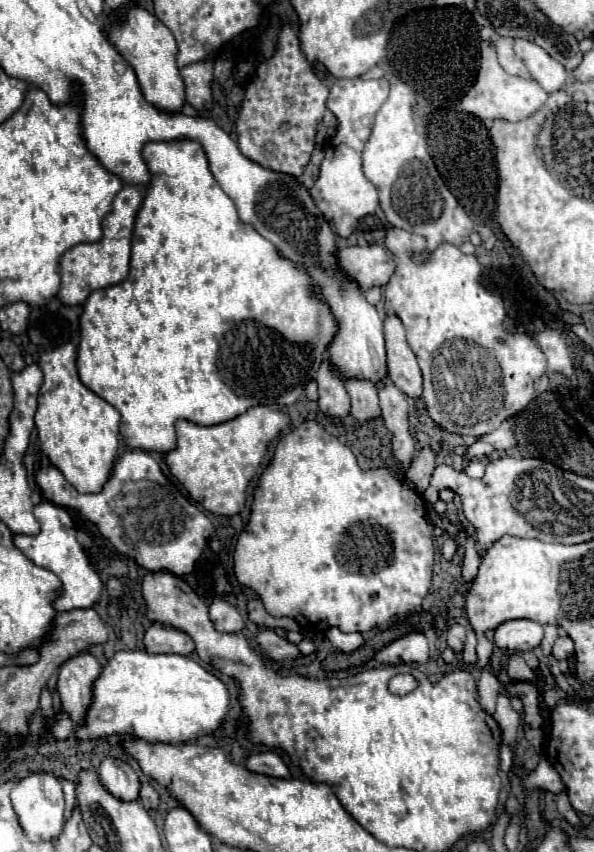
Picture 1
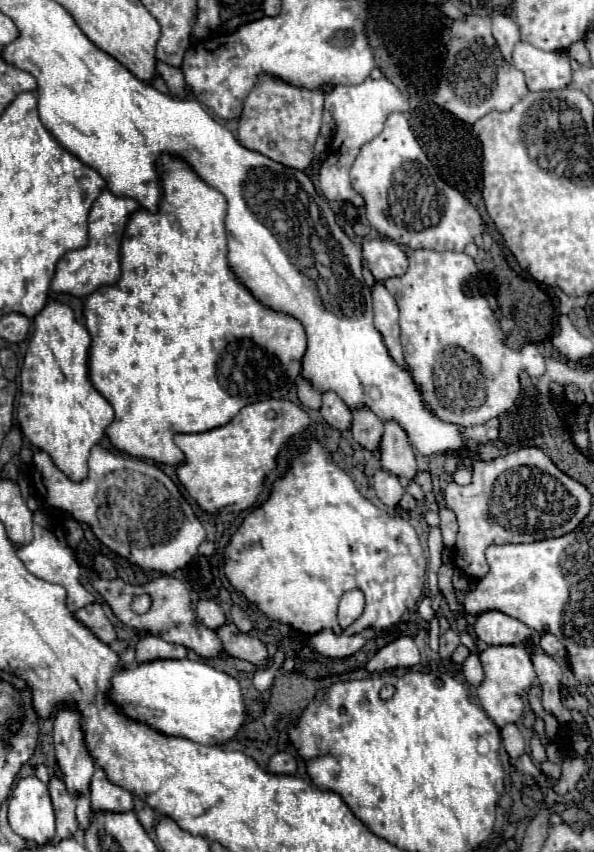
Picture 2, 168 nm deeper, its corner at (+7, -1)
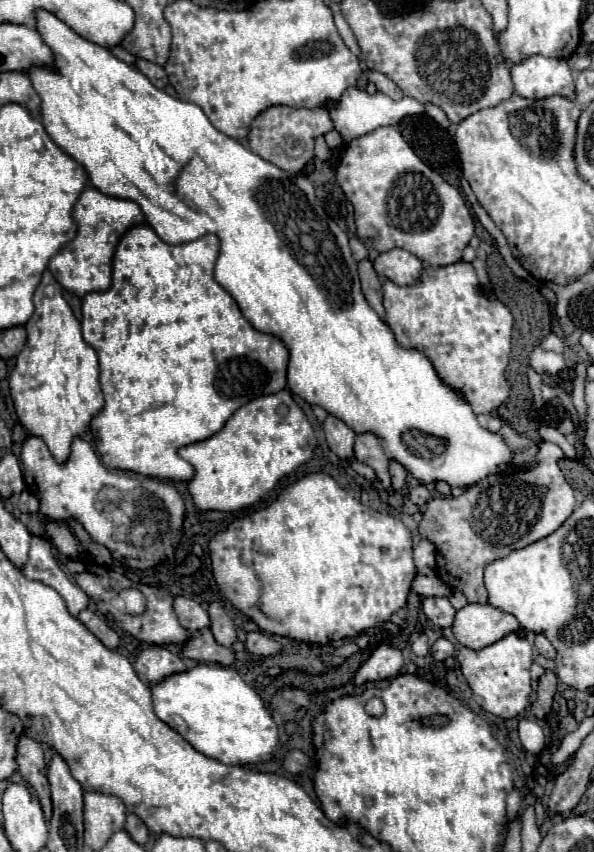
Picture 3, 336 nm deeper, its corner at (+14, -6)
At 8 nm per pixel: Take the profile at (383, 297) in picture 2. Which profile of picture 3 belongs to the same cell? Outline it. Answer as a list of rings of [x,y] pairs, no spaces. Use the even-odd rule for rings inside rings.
[[[362,259],[358,263],[358,271],[360,271],[360,281],[362,281],[362,291],[366,295],[366,301],[370,303],[370,307],[384,319],[384,307],[382,307],[382,285],[380,279],[372,267],[370,259]]]

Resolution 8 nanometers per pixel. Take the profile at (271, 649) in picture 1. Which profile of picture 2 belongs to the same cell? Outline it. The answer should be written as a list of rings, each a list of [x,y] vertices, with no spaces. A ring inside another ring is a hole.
[[[227,622],[217,630],[217,636],[223,640],[223,648],[229,656],[233,658],[241,658],[247,660],[259,668],[267,666],[267,648],[265,644],[251,634],[243,634],[241,630],[237,630],[235,624]]]

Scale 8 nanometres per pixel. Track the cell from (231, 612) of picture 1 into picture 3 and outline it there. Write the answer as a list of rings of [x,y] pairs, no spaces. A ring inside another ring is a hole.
[[[176,597],[174,599],[174,611],[176,611],[182,627],[188,629],[188,631],[198,631],[198,629],[210,625],[206,609],[200,603],[192,601],[192,599]]]

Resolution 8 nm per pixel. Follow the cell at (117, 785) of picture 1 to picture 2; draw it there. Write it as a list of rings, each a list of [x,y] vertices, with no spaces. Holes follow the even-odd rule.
[[[101,768],[95,770],[89,790],[91,790],[91,808],[93,810],[111,810],[111,812],[133,810],[133,794],[113,784]]]

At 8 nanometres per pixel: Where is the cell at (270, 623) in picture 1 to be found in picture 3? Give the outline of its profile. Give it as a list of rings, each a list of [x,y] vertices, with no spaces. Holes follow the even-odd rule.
[[[210,603],[208,607],[208,617],[210,617],[210,629],[214,633],[216,643],[230,647],[236,641],[236,631],[230,621],[230,617],[224,613],[220,603]]]

